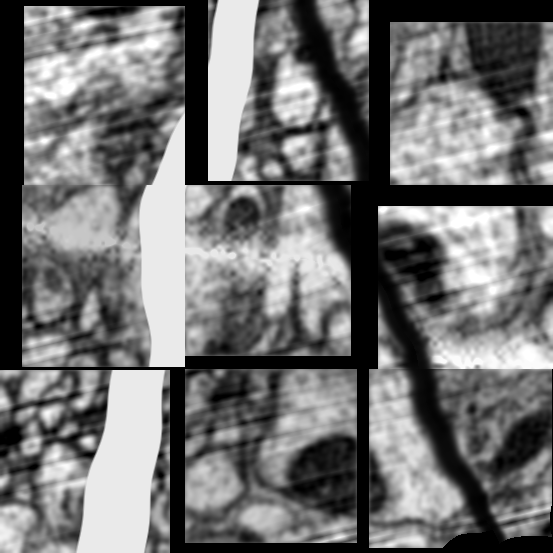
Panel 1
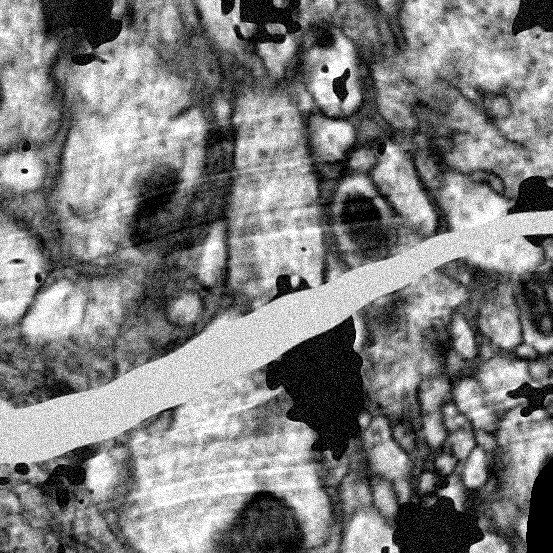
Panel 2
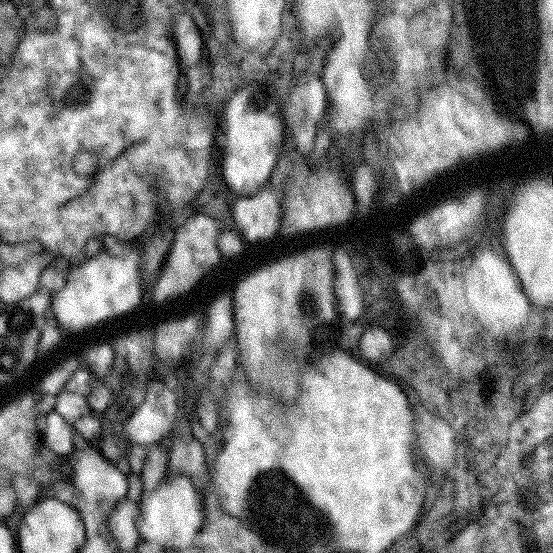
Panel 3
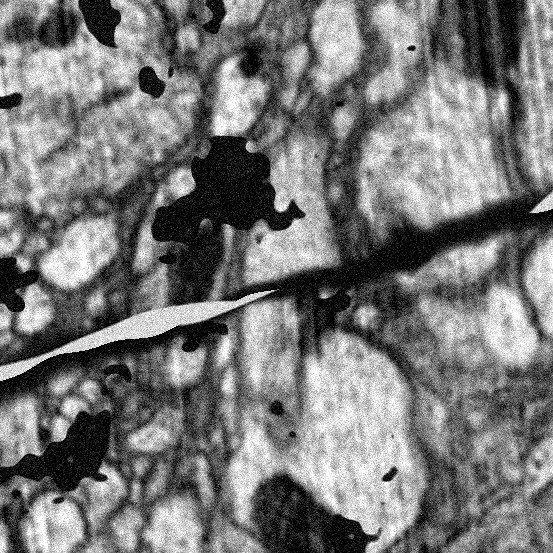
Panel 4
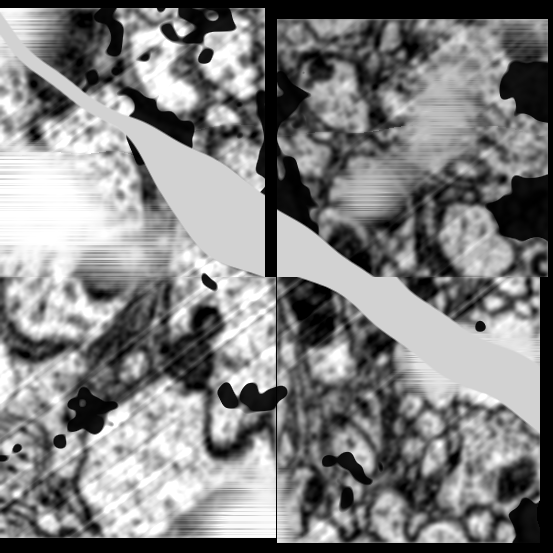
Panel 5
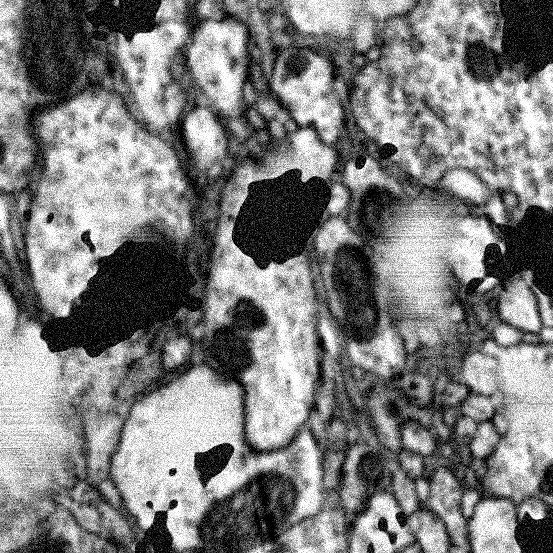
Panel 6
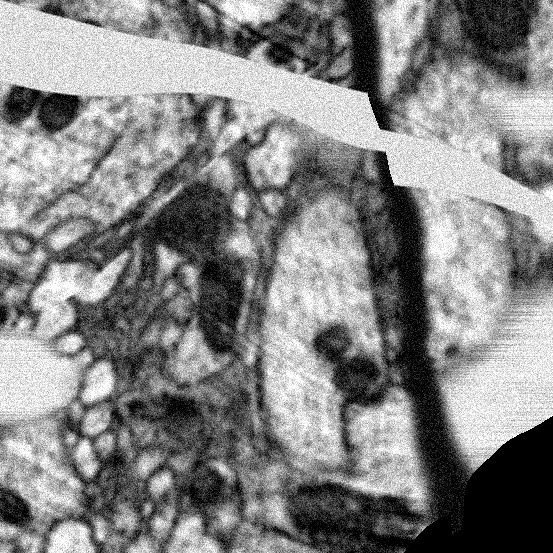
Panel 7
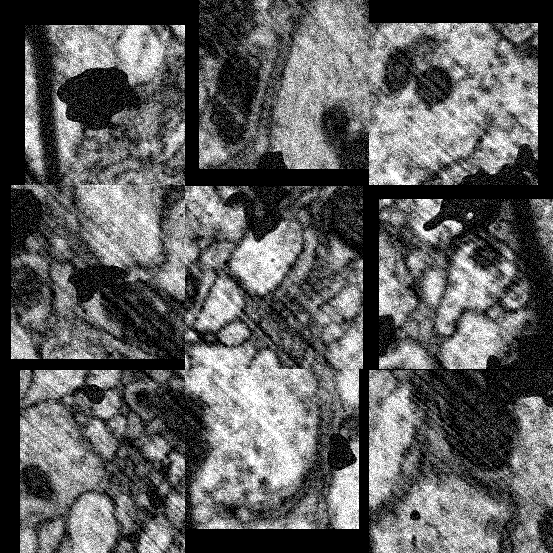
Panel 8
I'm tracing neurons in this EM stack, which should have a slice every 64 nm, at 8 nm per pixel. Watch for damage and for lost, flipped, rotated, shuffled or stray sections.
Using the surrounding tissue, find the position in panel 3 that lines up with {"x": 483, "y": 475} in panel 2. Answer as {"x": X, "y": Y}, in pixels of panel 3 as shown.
{"x": 49, "y": 440}

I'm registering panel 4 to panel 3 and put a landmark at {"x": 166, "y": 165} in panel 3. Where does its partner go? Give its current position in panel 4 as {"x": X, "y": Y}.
{"x": 149, "y": 119}

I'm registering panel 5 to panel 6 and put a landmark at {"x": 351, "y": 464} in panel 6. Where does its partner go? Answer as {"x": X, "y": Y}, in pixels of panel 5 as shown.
{"x": 292, "y": 491}

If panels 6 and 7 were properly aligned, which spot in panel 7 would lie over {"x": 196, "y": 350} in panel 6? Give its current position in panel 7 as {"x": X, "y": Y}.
{"x": 395, "y": 369}

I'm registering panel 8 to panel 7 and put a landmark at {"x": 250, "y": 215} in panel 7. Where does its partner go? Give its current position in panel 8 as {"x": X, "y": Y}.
{"x": 270, "y": 5}

